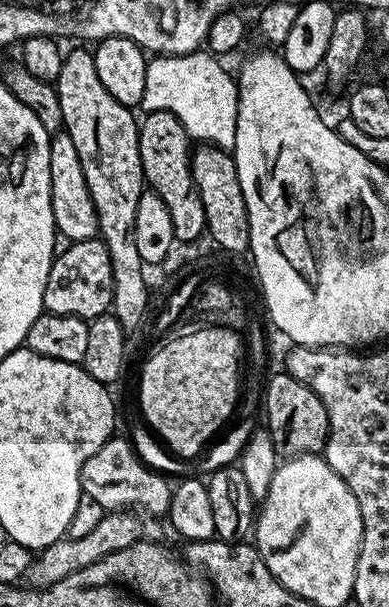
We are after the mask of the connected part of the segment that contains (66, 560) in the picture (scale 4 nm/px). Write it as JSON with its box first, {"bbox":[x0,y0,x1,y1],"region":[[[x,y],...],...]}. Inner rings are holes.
{"bbox":[24,510,142,590],"region":[[[111,510],[100,516],[102,518],[86,534],[81,534],[78,538],[63,537],[55,544],[36,551],[33,563],[29,565],[25,573],[24,585],[34,590],[45,590],[48,586],[59,584],[59,580],[67,580],[67,576],[103,560],[111,552],[142,541],[141,522],[137,519],[140,517],[136,513],[128,510]]]}

